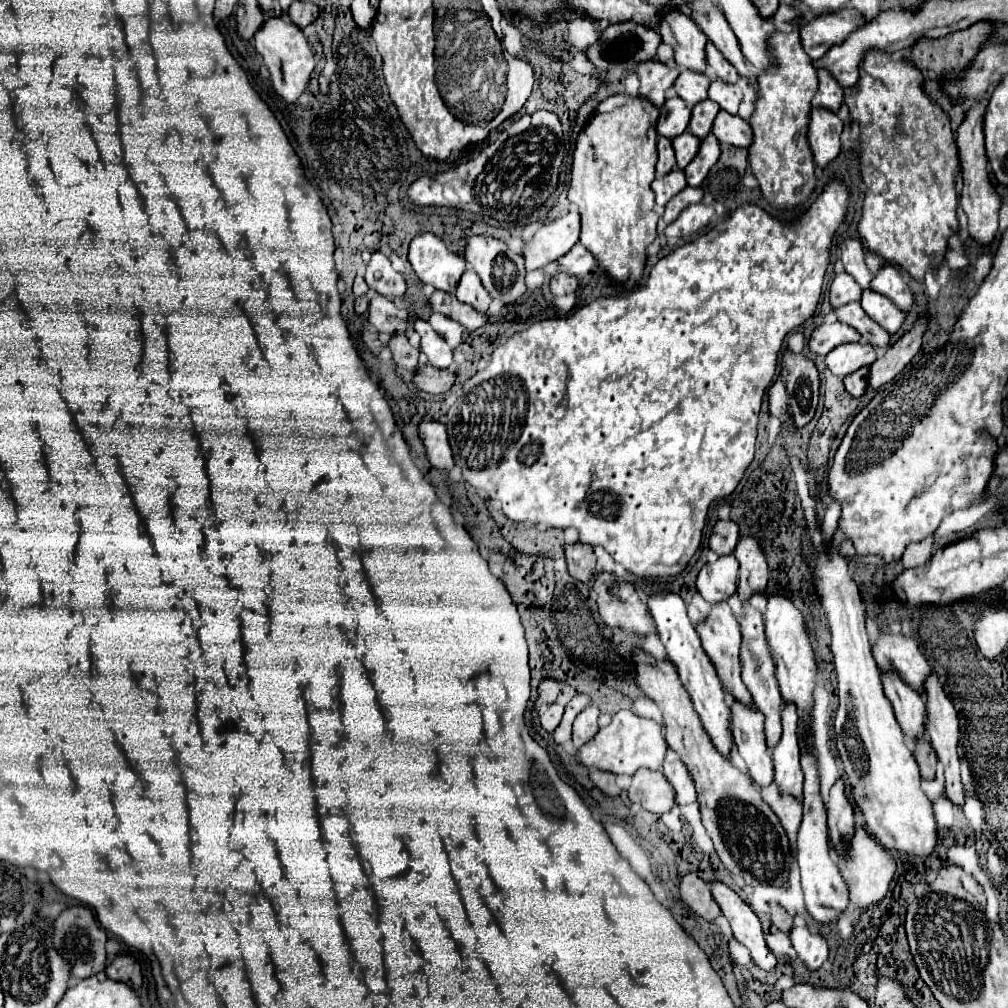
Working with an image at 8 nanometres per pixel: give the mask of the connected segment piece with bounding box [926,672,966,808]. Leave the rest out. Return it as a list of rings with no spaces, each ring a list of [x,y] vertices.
[[[932,672],[932,676],[928,678],[928,684],[926,684],[926,696],[928,696],[928,734],[930,734],[930,740],[932,740],[932,746],[938,754],[938,760],[942,762],[944,766],[944,778],[946,778],[946,798],[962,808],[964,806],[964,788],[962,788],[962,782],[960,782],[960,756],[958,756],[958,716],[956,716],[956,710],[952,706],[952,702],[946,698],[940,682],[936,680],[936,672]]]

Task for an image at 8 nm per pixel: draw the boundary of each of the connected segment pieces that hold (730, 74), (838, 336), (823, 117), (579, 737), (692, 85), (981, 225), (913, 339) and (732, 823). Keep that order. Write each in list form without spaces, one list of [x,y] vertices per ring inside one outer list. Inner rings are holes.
[[[712,42],[706,44],[706,62],[708,62],[708,66],[716,72],[716,76],[718,76],[720,80],[730,82],[730,84],[736,84],[736,82],[738,82],[740,74],[736,72],[736,68],[732,68],[732,64],[718,52],[718,48],[716,48]]]
[[[834,322],[834,324],[822,324],[814,328],[814,332],[810,334],[808,346],[814,354],[826,356],[832,348],[846,344],[846,342],[858,342],[858,340],[860,340],[860,334],[852,326]]]
[[[812,108],[808,142],[814,154],[814,162],[824,168],[830,160],[834,160],[840,152],[840,132],[842,120],[836,112],[826,108]]]
[[[590,704],[574,720],[574,734],[572,734],[574,750],[584,746],[592,736],[596,736],[596,732],[598,732],[598,708]]]
[[[682,70],[674,82],[676,94],[688,106],[694,106],[700,100],[708,98],[708,86],[710,86],[710,78],[702,72],[692,72],[692,70]]]
[[[982,100],[980,104],[972,106],[966,112],[966,118],[956,130],[956,146],[960,154],[960,166],[962,166],[962,194],[960,194],[960,206],[964,214],[968,216],[968,230],[970,234],[982,242],[990,244],[996,234],[998,234],[998,208],[1000,208],[1000,198],[994,192],[990,180],[988,180],[988,170],[986,170],[986,154],[984,154],[984,110],[986,110],[988,100]]]
[[[920,314],[920,320],[914,324],[914,328],[906,332],[898,342],[890,344],[886,354],[870,366],[868,388],[880,388],[894,376],[898,376],[898,372],[902,372],[918,354],[924,332],[926,332],[926,314]]]
[[[642,648],[632,650],[636,686],[650,696],[664,714],[666,742],[670,750],[678,752],[698,788],[698,802],[702,812],[702,824],[714,842],[714,848],[722,864],[732,874],[740,874],[746,884],[754,886],[766,880],[772,886],[784,886],[790,874],[790,842],[774,810],[762,800],[760,788],[752,778],[740,772],[730,760],[724,760],[716,748],[712,748],[710,736],[704,732],[698,714],[690,702],[688,692],[676,674],[670,660],[656,660]]]

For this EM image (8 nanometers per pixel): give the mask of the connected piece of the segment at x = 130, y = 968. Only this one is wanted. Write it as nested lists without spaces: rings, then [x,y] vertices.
[[[116,956],[112,964],[106,966],[106,976],[110,980],[118,980],[128,984],[132,990],[138,990],[142,986],[142,974],[140,974],[140,966],[134,958],[130,956]]]

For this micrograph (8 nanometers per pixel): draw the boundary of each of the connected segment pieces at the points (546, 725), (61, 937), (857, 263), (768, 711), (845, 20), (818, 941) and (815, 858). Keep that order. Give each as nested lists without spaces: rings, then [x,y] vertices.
[[[552,704],[542,716],[540,716],[540,722],[542,722],[542,728],[546,732],[554,732],[554,728],[560,724],[562,720],[562,714],[564,714],[564,706],[562,704]]]
[[[70,906],[58,914],[54,920],[52,946],[70,964],[70,974],[76,978],[88,978],[104,970],[106,966],[106,932],[96,922],[90,908]]]
[[[854,238],[844,240],[840,244],[840,260],[844,262],[846,272],[860,284],[860,288],[868,290],[874,274],[868,270],[864,262],[864,250],[862,250],[860,240],[854,240]]]
[[[744,602],[744,610],[746,610],[746,616],[742,620],[742,652],[740,652],[740,658],[742,658],[742,682],[746,684],[748,692],[752,694],[752,700],[758,706],[758,710],[766,716],[764,734],[766,734],[768,752],[772,752],[774,744],[782,736],[782,724],[780,724],[782,696],[780,696],[780,690],[778,690],[778,682],[774,678],[776,668],[774,668],[774,660],[772,660],[772,654],[770,654],[770,648],[768,648],[766,634],[764,634],[764,616],[762,616],[760,610],[752,608],[748,602]]]
[[[846,8],[834,14],[816,16],[800,30],[802,46],[812,60],[818,60],[832,46],[842,44],[852,32],[862,28],[866,22],[866,16],[858,8]]]
[[[806,926],[790,930],[792,946],[808,970],[818,970],[828,958],[828,944],[820,934],[812,934]]]
[[[800,756],[802,770],[804,770],[804,820],[798,834],[798,866],[802,876],[802,890],[806,898],[808,914],[820,924],[836,922],[844,908],[848,906],[848,886],[840,876],[840,870],[830,856],[828,848],[828,824],[826,824],[826,810],[820,796],[820,780],[818,780],[818,764],[814,756]]]

